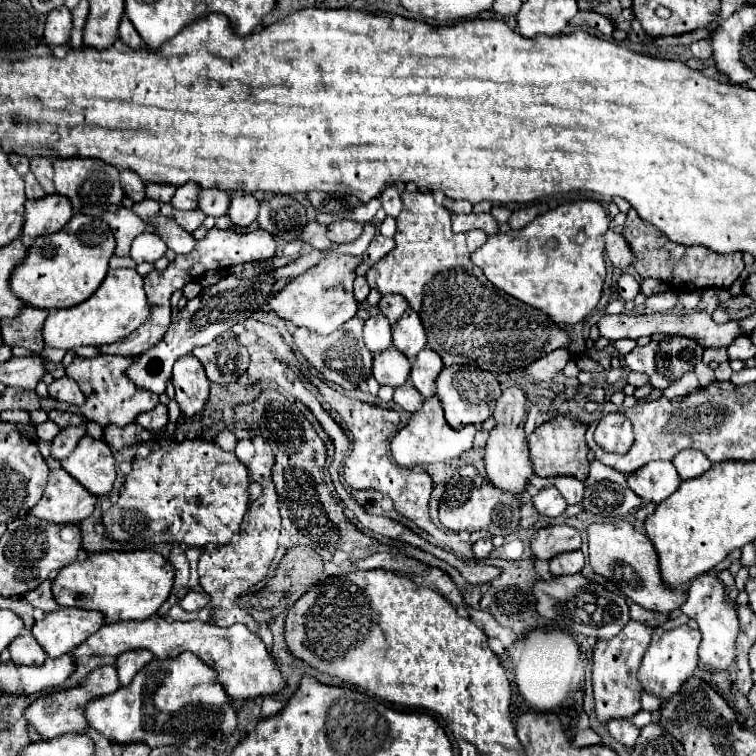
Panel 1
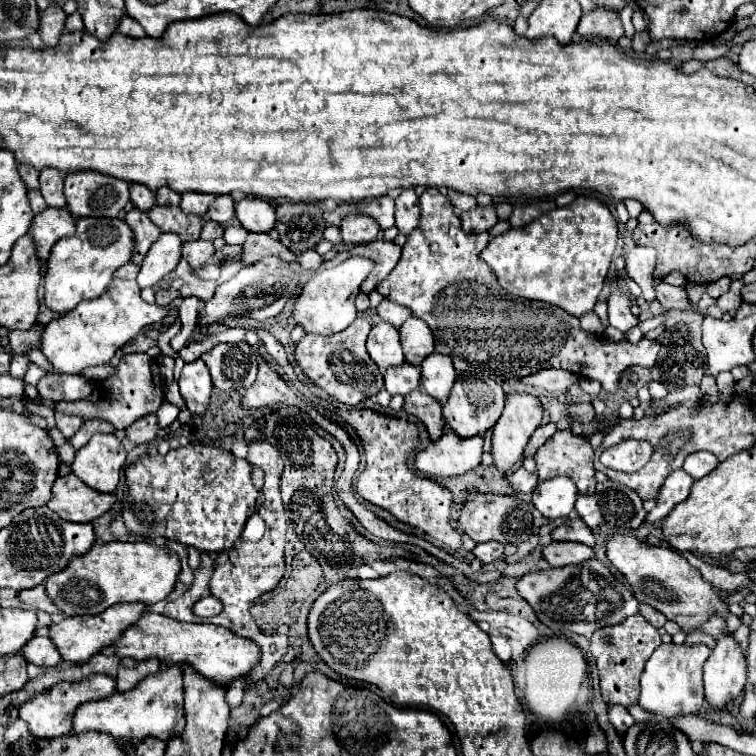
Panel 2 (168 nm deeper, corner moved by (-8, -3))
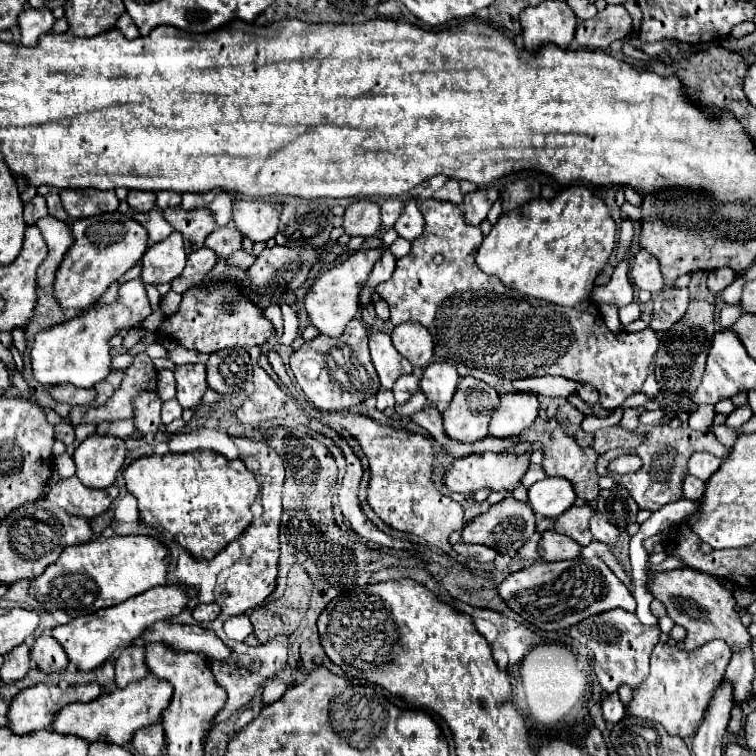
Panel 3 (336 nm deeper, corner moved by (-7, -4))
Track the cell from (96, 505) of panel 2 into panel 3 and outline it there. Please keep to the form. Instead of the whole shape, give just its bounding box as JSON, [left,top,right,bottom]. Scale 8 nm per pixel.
[47,477,117,519]

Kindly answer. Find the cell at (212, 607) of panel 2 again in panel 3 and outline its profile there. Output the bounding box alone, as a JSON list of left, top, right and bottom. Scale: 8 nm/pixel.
[193,603,219,621]

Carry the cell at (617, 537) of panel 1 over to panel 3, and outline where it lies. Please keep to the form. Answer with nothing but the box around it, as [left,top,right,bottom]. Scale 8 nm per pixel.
[651,567,753,651]

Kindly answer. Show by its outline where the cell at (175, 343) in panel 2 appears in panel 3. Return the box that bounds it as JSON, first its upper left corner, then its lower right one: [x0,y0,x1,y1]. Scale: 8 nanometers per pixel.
[161,291,181,317]

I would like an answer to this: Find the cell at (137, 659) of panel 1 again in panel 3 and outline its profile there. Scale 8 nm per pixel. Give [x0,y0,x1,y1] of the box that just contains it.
[115,643,149,687]

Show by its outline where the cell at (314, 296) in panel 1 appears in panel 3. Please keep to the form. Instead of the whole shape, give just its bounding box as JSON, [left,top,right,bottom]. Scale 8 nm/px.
[305,249,381,337]

